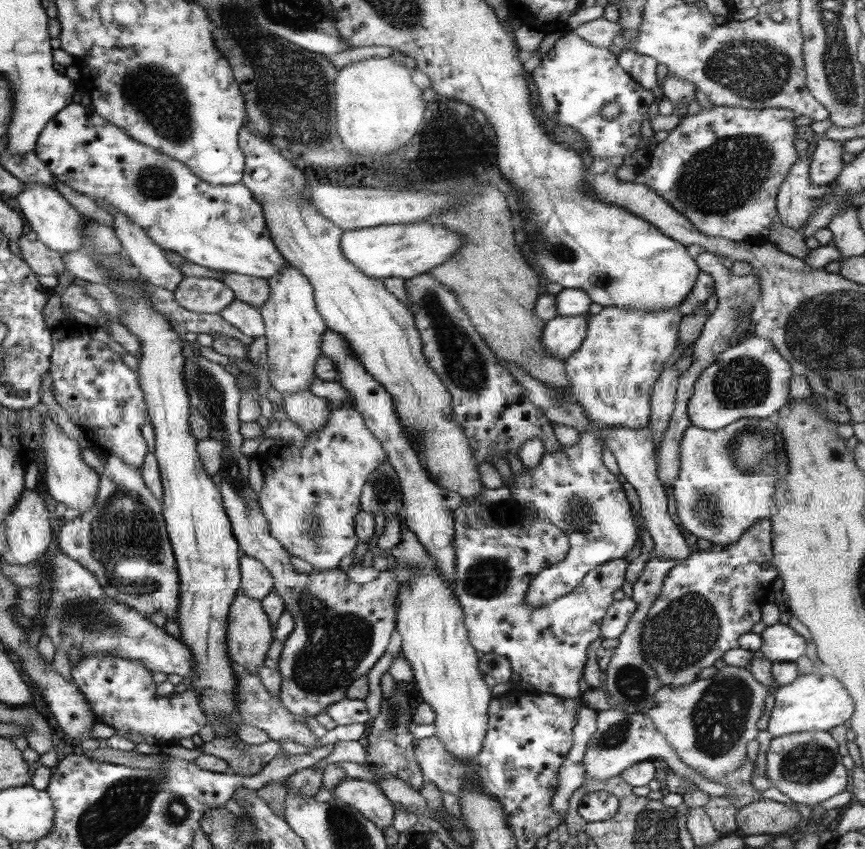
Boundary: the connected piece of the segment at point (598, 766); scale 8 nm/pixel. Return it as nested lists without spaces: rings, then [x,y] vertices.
[[[613,708],[598,711],[597,731],[593,734],[593,738],[589,740],[583,760],[586,769],[585,782],[590,779],[604,780],[620,775],[630,765],[655,758],[664,759],[672,773],[690,779],[692,783],[711,797],[726,797],[732,791],[730,786],[709,781],[698,774],[694,768],[684,764],[677,752],[663,737],[663,734],[655,727],[653,720],[650,720],[644,713],[632,713],[628,710],[620,713]]]

